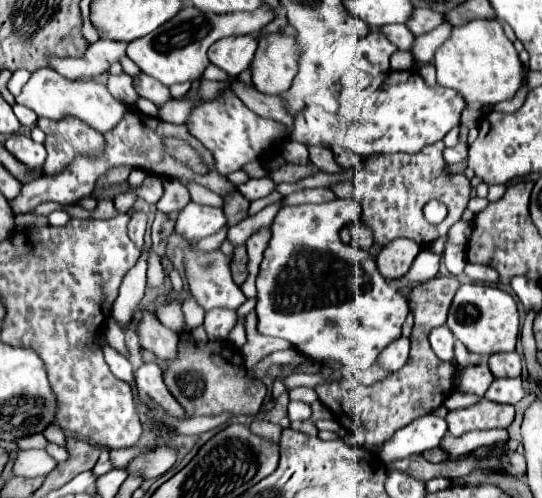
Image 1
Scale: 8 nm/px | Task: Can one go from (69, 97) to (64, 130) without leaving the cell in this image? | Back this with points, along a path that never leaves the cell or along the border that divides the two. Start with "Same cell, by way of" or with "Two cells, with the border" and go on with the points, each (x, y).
Two cells, with the border (39, 117), (49, 118), (53, 121), (74, 117), (75, 119), (82, 120), (90, 128), (104, 135)

